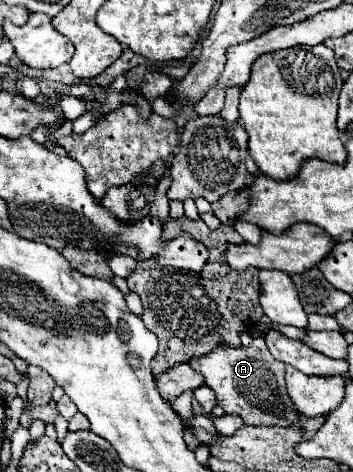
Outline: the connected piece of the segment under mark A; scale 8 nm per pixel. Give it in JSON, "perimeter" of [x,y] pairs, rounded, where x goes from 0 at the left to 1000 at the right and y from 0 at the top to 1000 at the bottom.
{"perimeter":[[[720,714],[703,735],[640,735],[618,731],[595,752],[567,752],[538,761],[538,778],[561,782],[584,816],[612,833],[612,854],[640,871],[680,879],[697,900],[827,900],[844,888],[844,875],[810,837],[805,816],[805,769],[782,765],[748,714]]]}

